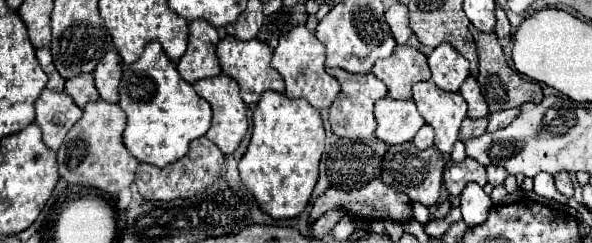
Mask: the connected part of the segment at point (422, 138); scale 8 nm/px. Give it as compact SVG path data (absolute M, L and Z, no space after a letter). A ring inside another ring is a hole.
M423 125L419 129L419 133L413 137L413 143L419 147L419 149L429 149L433 147L433 129L429 125Z

